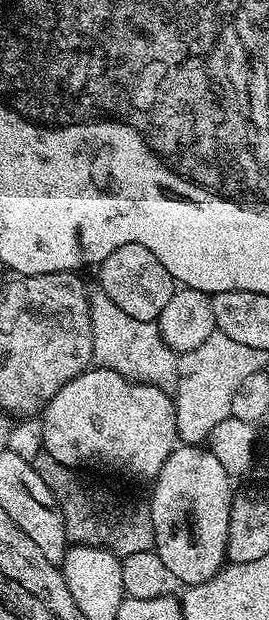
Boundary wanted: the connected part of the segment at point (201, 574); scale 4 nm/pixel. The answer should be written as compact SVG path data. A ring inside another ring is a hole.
M177 445L176 451L166 460L166 464L162 464L160 473L154 479L154 485L160 490L168 490L168 494L172 498L185 498L189 502L186 506L186 514L189 519L196 518L200 514L199 502L203 500L208 505L208 510L213 514L212 523L207 526L206 523L200 522L196 526L196 530L200 535L197 536L196 542L200 546L196 546L193 550L165 550L159 551L160 556L169 575L173 579L176 578L183 584L188 586L197 586L203 582L209 582L211 578L220 573L226 562L226 555L221 539L215 538L212 534L223 535L226 530L225 522L233 497L232 490L233 479L226 472L226 468L222 468L222 464L218 460L218 456L214 456L211 449L205 448L203 445ZM209 530L212 534L204 534ZM209 546L209 550L206 547Z

